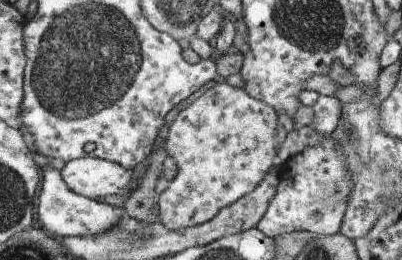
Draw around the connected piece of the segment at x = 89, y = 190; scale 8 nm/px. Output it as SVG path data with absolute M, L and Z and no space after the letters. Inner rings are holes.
M97 157L70 160L60 174L73 192L91 199L132 192L141 182L141 178L134 176L133 170Z

